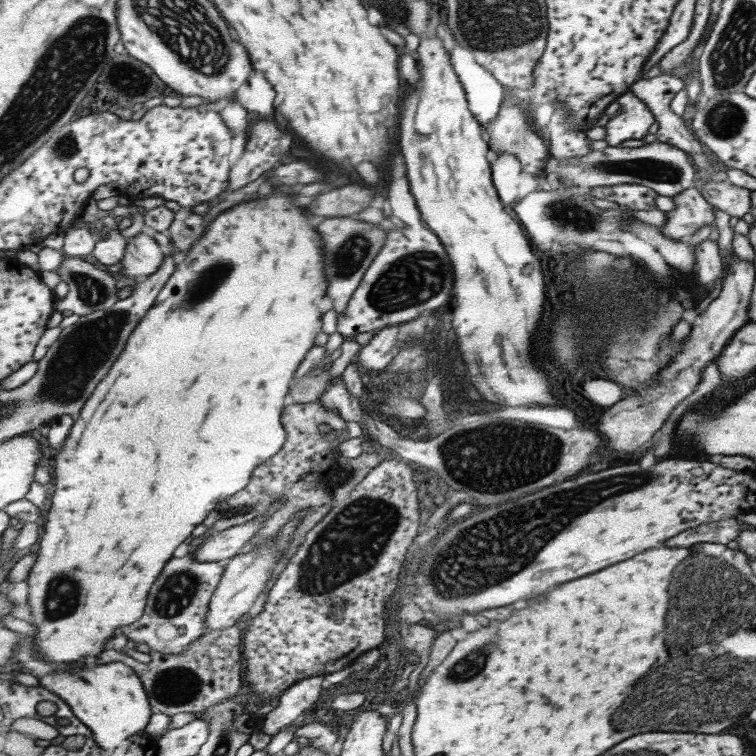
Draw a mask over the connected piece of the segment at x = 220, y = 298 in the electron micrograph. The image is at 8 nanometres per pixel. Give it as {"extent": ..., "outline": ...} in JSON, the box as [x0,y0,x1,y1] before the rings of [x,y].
{"extent":[27,190,329,666],"outline":[[[273,190],[267,196],[243,202],[223,212],[213,220],[205,236],[185,252],[173,277],[159,293],[158,300],[137,328],[131,333],[125,351],[111,367],[111,374],[97,386],[91,402],[81,410],[79,420],[73,425],[63,448],[54,457],[55,491],[42,538],[37,545],[38,559],[27,580],[28,599],[33,624],[38,632],[31,636],[35,646],[46,661],[57,666],[67,662],[83,660],[87,666],[97,666],[98,656],[103,652],[107,640],[115,636],[119,628],[135,624],[145,614],[149,590],[159,578],[165,564],[173,558],[175,550],[193,534],[193,530],[207,520],[207,516],[218,510],[229,497],[242,492],[250,484],[255,469],[270,461],[286,445],[288,432],[283,424],[285,396],[290,395],[293,378],[303,359],[315,347],[315,340],[323,330],[323,312],[319,308],[328,296],[329,282],[325,276],[325,250],[323,236],[309,224],[309,216],[303,208],[295,206],[287,192]]]}

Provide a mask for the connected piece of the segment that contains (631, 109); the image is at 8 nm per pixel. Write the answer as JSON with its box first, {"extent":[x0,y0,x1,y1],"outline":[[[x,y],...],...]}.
{"extent":[605,92,654,146],"outline":[[[627,92],[617,100],[619,112],[605,126],[608,136],[605,140],[611,146],[621,146],[626,140],[640,140],[653,124],[654,114],[649,107],[634,94]]]}

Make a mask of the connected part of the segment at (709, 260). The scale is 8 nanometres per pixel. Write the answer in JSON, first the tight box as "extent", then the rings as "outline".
{"extent":[692,240,725,286],"outline":[[[703,240],[692,250],[694,254],[695,275],[699,284],[711,286],[712,282],[725,271],[722,269],[717,244],[711,240]]]}

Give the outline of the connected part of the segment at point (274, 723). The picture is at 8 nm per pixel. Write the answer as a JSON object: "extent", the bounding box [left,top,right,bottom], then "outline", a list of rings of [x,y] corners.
{"extent":[261,674,325,735],"outline":[[[325,674],[297,681],[281,695],[277,706],[262,718],[261,730],[270,735],[279,734],[285,727],[297,721],[307,709],[312,709],[323,692]]]}

